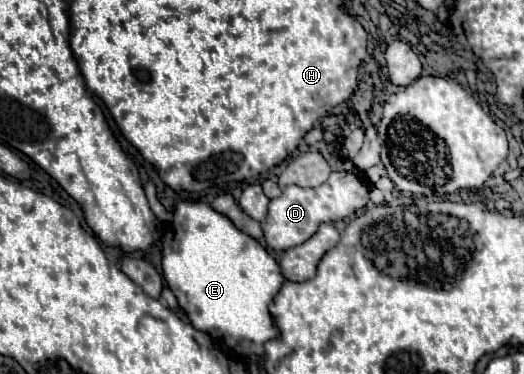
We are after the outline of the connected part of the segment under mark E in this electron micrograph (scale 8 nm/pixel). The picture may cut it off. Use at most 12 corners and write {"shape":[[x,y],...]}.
{"shape":[[203,202],[175,204],[163,276],[239,356],[277,336],[275,258]]}

